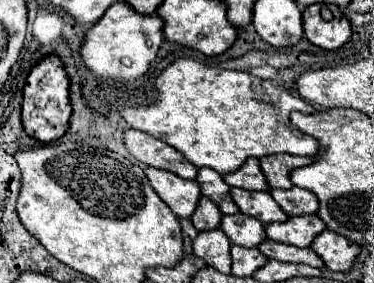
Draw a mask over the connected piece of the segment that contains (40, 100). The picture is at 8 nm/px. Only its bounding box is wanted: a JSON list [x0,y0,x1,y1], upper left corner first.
[22,54,72,144]

